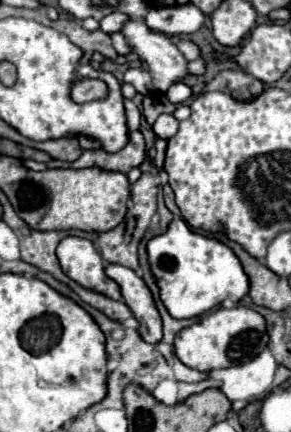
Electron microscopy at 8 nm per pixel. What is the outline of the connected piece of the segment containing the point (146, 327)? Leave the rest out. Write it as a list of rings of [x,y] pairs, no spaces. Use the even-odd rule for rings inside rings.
[[[106,264],[104,272],[120,286],[126,306],[132,310],[134,318],[140,324],[138,334],[142,336],[142,340],[146,340],[148,344],[158,342],[158,338],[162,338],[162,320],[144,280],[138,278],[134,270],[120,264]]]

